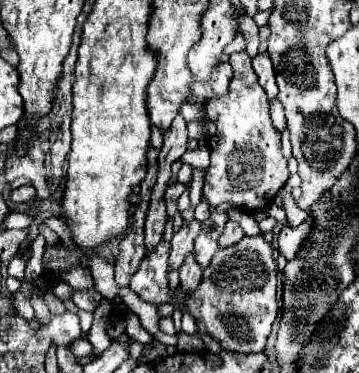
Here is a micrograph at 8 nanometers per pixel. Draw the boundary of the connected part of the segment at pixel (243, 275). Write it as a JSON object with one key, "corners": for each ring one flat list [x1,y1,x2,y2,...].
{"corners":[[261,234,253,238,243,238,235,246,217,250,211,264,203,270,203,282,195,296,187,296,185,304,193,318,197,320,197,328,203,334,215,338,223,350,231,352,259,352,265,348,265,342,271,334,271,326,279,314,279,300,277,300,277,270,273,258,273,246,267,244]]}

